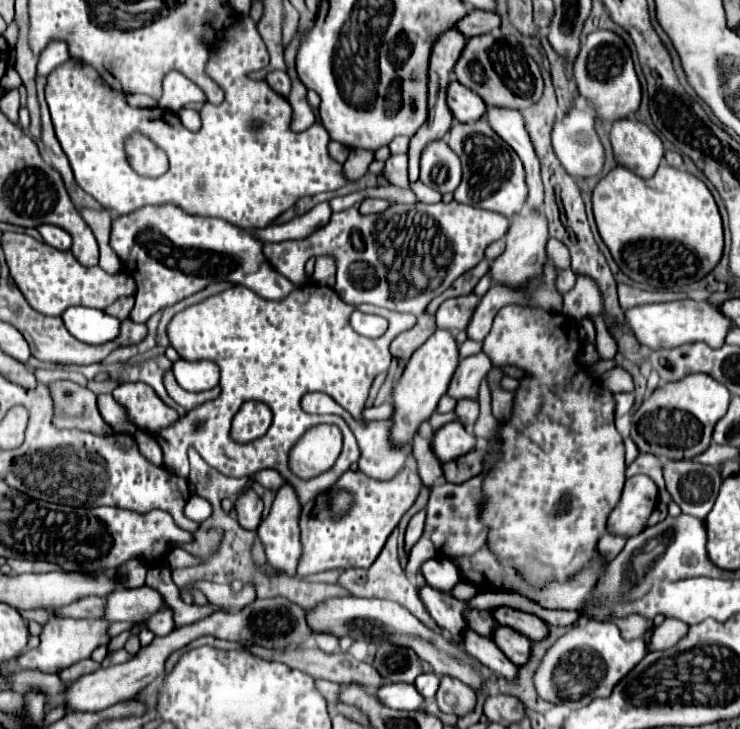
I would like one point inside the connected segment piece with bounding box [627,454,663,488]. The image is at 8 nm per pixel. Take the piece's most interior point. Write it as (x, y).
(646, 464)

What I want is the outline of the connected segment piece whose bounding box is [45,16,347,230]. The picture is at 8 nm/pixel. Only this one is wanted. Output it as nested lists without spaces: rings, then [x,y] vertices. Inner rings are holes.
[[[239,16],[239,18],[229,26],[229,30],[225,32],[223,40],[217,44],[217,48],[211,52],[211,56],[209,56],[209,60],[207,60],[207,72],[205,72],[205,74],[207,74],[215,84],[219,84],[219,86],[223,88],[225,100],[223,100],[219,106],[205,104],[205,118],[203,118],[203,124],[201,124],[201,130],[199,130],[199,132],[189,132],[187,128],[183,128],[183,124],[179,122],[179,118],[177,118],[175,114],[167,112],[167,110],[135,110],[135,108],[131,108],[131,106],[125,102],[125,94],[123,94],[123,92],[109,88],[109,86],[103,82],[103,78],[95,72],[95,68],[91,68],[89,64],[81,64],[79,60],[73,60],[73,58],[67,60],[65,64],[61,64],[59,68],[55,68],[55,70],[47,76],[45,100],[47,100],[47,104],[49,104],[49,112],[51,112],[51,120],[53,120],[53,126],[55,126],[57,140],[59,140],[63,152],[67,154],[67,158],[69,158],[69,162],[71,162],[71,168],[73,168],[73,172],[75,172],[77,184],[79,184],[87,194],[91,194],[103,208],[111,208],[111,212],[113,212],[115,216],[121,216],[121,214],[127,214],[127,212],[135,212],[135,208],[141,208],[141,206],[147,206],[147,204],[171,202],[171,204],[183,208],[183,210],[189,212],[189,214],[199,214],[199,216],[223,216],[223,220],[227,220],[227,222],[231,222],[231,224],[235,224],[235,226],[239,226],[239,228],[253,230],[253,228],[269,226],[279,214],[283,214],[287,208],[291,208],[301,196],[313,196],[313,194],[319,194],[319,192],[339,190],[341,186],[347,184],[347,180],[343,178],[343,172],[341,172],[341,164],[337,164],[337,162],[335,162],[333,158],[329,158],[329,154],[327,154],[327,144],[329,144],[329,134],[327,134],[327,130],[325,130],[323,126],[315,124],[315,126],[311,126],[311,128],[305,130],[305,132],[299,132],[299,134],[291,132],[291,130],[289,130],[289,122],[291,122],[291,106],[289,106],[289,102],[287,102],[281,94],[275,94],[275,90],[271,90],[267,82],[255,82],[255,80],[251,80],[251,78],[247,76],[249,72],[261,70],[261,68],[265,68],[268,64],[269,54],[259,32],[255,30],[255,22],[253,22],[249,16]],[[135,130],[147,134],[157,146],[161,146],[161,148],[167,152],[167,156],[169,156],[169,170],[167,170],[163,176],[159,176],[159,178],[145,178],[145,176],[139,176],[137,172],[133,172],[133,168],[129,166],[129,162],[127,162],[127,158],[125,158],[123,142],[125,142],[125,138],[127,138],[131,132],[135,132]]]

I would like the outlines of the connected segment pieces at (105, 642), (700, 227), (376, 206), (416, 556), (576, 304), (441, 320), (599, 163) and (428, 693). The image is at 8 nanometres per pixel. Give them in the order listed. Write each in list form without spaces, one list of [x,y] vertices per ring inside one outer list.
[[[51,618],[41,630],[41,644],[23,652],[17,658],[21,668],[35,668],[43,672],[55,672],[69,668],[71,664],[91,656],[95,648],[109,646],[109,622],[107,620],[75,620],[75,618]]]
[[[661,164],[653,178],[643,180],[631,170],[617,166],[597,182],[597,186],[593,188],[591,202],[597,230],[605,246],[609,248],[621,272],[631,276],[631,280],[635,282],[645,282],[659,290],[679,288],[683,284],[691,284],[705,278],[723,256],[723,226],[713,194],[699,178],[685,170]]]
[[[363,200],[359,206],[361,214],[373,214],[373,212],[383,212],[389,208],[387,200]]]
[[[419,538],[419,540],[413,544],[411,552],[409,552],[407,572],[409,572],[409,574],[411,574],[411,572],[417,572],[423,560],[429,560],[429,558],[435,558],[435,556],[437,556],[437,552],[435,552],[431,540],[427,540],[427,538]]]
[[[577,276],[577,284],[563,294],[563,314],[573,320],[603,314],[603,296],[591,276]]]
[[[467,294],[467,296],[459,296],[459,298],[451,298],[443,302],[437,310],[437,326],[449,332],[465,330],[477,302],[479,298],[475,294]]]
[[[577,100],[579,106],[571,108],[565,116],[559,116],[553,128],[553,148],[555,154],[559,156],[561,164],[567,168],[569,174],[573,176],[591,176],[599,174],[603,168],[603,146],[599,142],[599,136],[595,134],[593,122],[595,122],[595,112],[589,104],[583,100]]]
[[[433,672],[423,674],[423,676],[419,676],[419,678],[415,680],[415,686],[417,686],[419,694],[421,694],[425,700],[431,700],[431,698],[435,698],[437,688],[439,688],[439,676],[435,676]]]

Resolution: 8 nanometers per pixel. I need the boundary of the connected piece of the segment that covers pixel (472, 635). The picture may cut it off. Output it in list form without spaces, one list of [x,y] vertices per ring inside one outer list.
[[[467,628],[463,632],[463,648],[471,656],[475,656],[481,664],[485,664],[489,670],[505,676],[507,680],[513,680],[517,676],[517,666],[511,664],[507,656],[503,656],[503,652],[497,648],[497,644],[491,638],[479,636],[477,632],[471,632]]]

